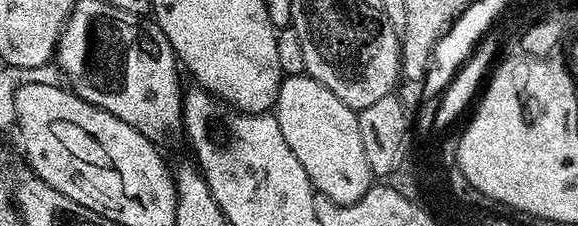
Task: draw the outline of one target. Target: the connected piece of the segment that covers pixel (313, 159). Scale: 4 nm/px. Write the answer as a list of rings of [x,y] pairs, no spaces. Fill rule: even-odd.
[[[306,74],[286,77],[279,85],[273,115],[281,126],[281,134],[285,134],[285,142],[289,142],[289,150],[293,150],[293,154],[297,154],[297,162],[305,166],[305,174],[311,179],[311,186],[318,195],[327,196],[338,204],[352,204],[372,188],[373,177],[365,158],[365,146],[361,146],[356,109],[345,106],[345,102],[341,102],[341,98],[337,98],[337,94],[333,94],[324,84]]]

